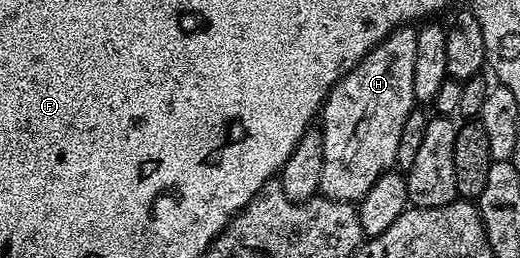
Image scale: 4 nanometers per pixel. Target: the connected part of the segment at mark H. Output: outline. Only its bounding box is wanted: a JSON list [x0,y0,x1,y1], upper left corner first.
[319,27,416,204]

